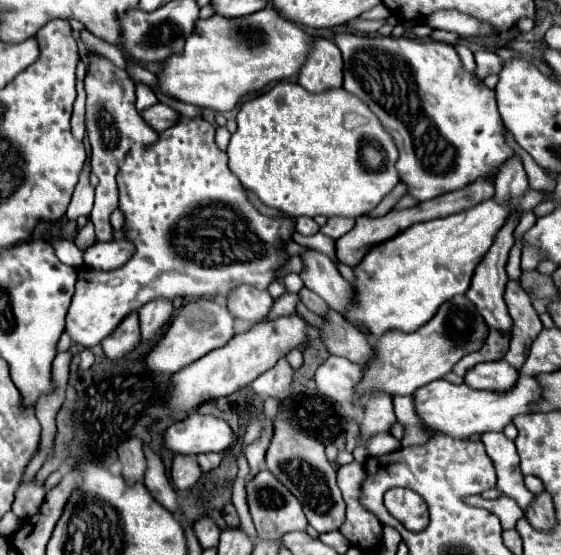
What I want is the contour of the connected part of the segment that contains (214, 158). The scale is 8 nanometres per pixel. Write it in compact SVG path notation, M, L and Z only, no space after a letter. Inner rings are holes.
M179 117L179 123L161 131L159 139L151 145L135 145L121 161L117 173L119 185L119 209L125 215L123 229L127 229L127 241L135 243L135 253L125 267L115 271L97 273L79 269L77 291L73 295L71 309L67 313L65 331L83 347L99 345L111 335L119 321L127 313L139 311L153 299L215 299L229 297L237 285L253 285L267 289L275 281L277 269L283 267L283 241L287 243L295 231L295 219L291 217L265 217L247 199L243 185L227 167L227 153L215 143L215 127L205 119Z

